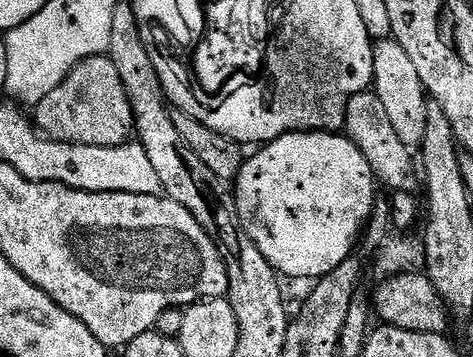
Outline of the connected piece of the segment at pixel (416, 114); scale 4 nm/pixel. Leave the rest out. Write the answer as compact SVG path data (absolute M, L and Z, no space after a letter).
M392 38L378 40L373 49L373 89L377 92L379 99L390 116L391 125L399 134L399 139L410 149L418 148L427 131L427 107L429 99L422 87L419 73L398 41Z

